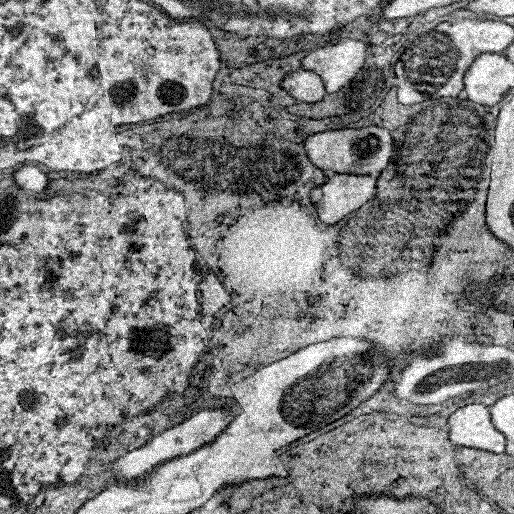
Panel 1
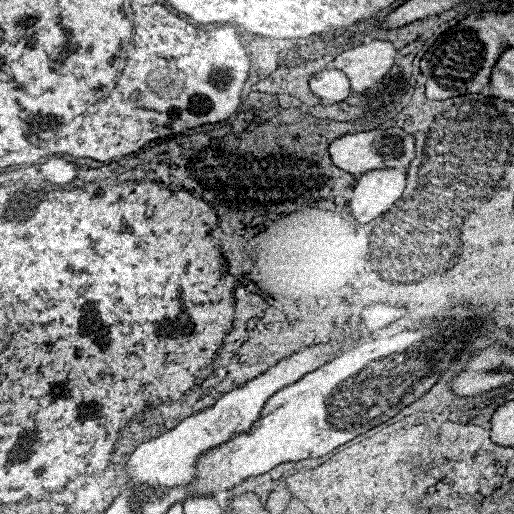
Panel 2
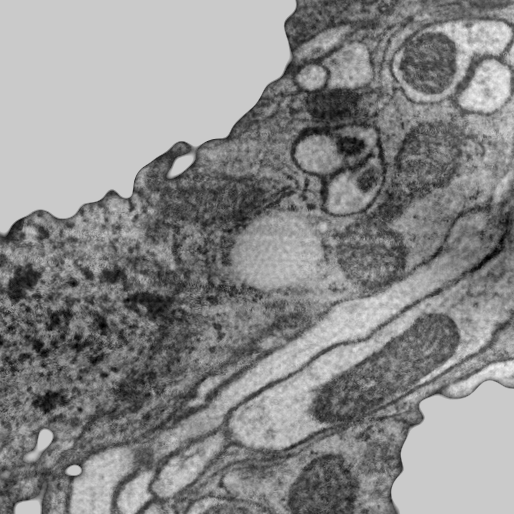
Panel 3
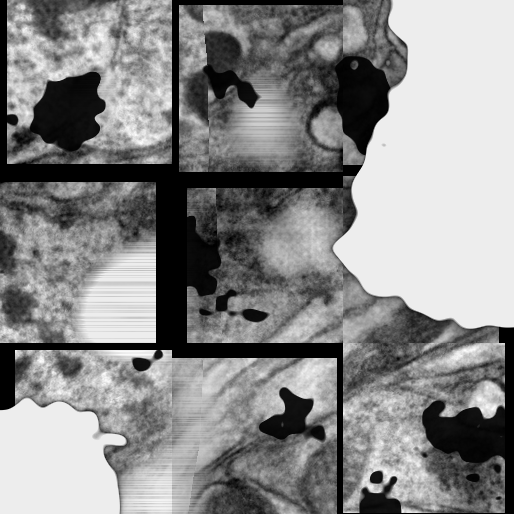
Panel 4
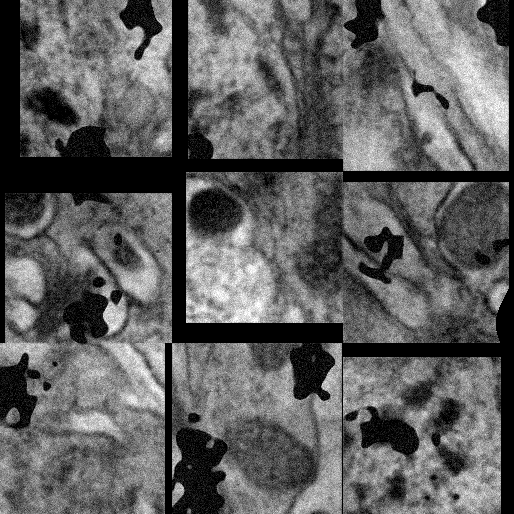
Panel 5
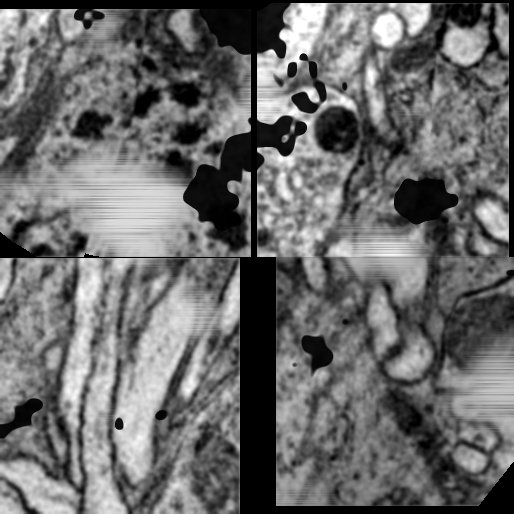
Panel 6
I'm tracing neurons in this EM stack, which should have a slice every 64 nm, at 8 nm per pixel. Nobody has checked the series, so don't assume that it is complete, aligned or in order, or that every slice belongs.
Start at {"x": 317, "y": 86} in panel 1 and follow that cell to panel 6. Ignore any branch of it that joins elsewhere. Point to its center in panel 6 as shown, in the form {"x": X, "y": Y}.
{"x": 388, "y": 29}

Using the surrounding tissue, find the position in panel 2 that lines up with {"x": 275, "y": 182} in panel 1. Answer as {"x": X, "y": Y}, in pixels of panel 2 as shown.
{"x": 305, "y": 188}

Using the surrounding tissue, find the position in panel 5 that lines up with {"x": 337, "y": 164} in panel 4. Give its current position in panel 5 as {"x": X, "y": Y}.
{"x": 143, "y": 311}

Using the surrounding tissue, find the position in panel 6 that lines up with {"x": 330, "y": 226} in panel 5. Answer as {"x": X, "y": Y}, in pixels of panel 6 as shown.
{"x": 429, "y": 172}

